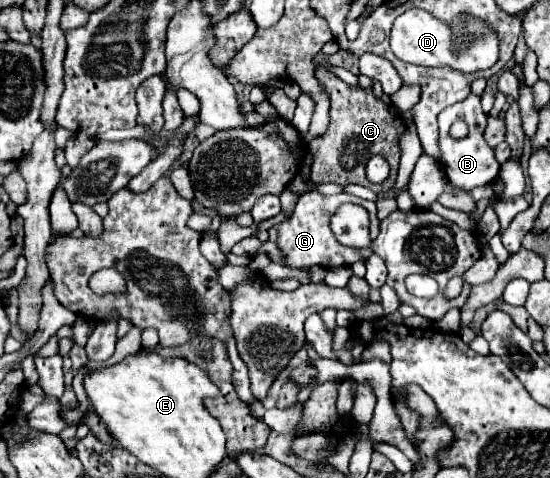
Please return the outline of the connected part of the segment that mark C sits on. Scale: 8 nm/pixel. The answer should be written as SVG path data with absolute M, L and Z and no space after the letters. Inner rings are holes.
M323 63L315 67L315 79L323 85L323 89L329 95L331 123L323 135L309 141L309 151L313 155L311 179L317 183L339 183L339 185L357 183L357 185L369 187L375 193L391 189L395 185L397 169L399 169L399 135L405 129L405 123L403 123L399 111L395 107L385 107L385 103L381 99L377 99L371 89L359 91L359 89L343 83ZM375 153L385 155L385 159L391 165L389 177L379 185L369 183L365 177L365 163Z

